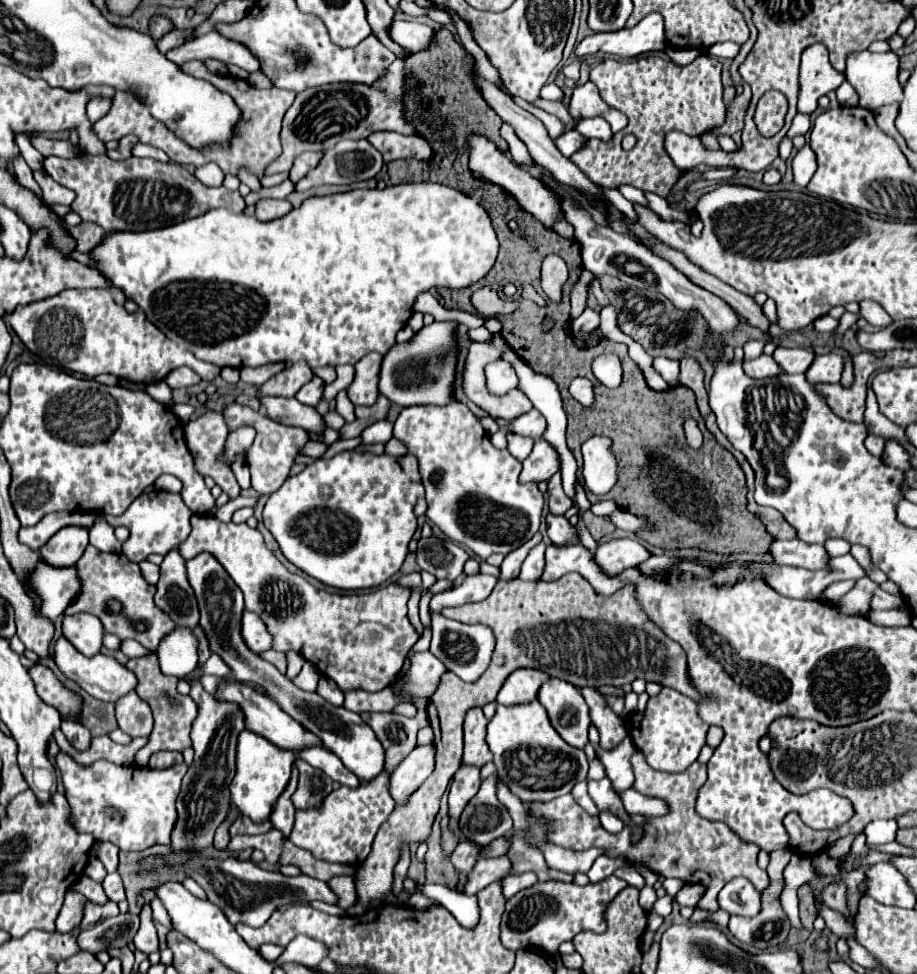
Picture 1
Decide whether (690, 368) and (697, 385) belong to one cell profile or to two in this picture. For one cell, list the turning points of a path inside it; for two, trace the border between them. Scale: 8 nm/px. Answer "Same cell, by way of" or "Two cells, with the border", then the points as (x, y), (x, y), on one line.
Same cell, by way of (697, 377)

